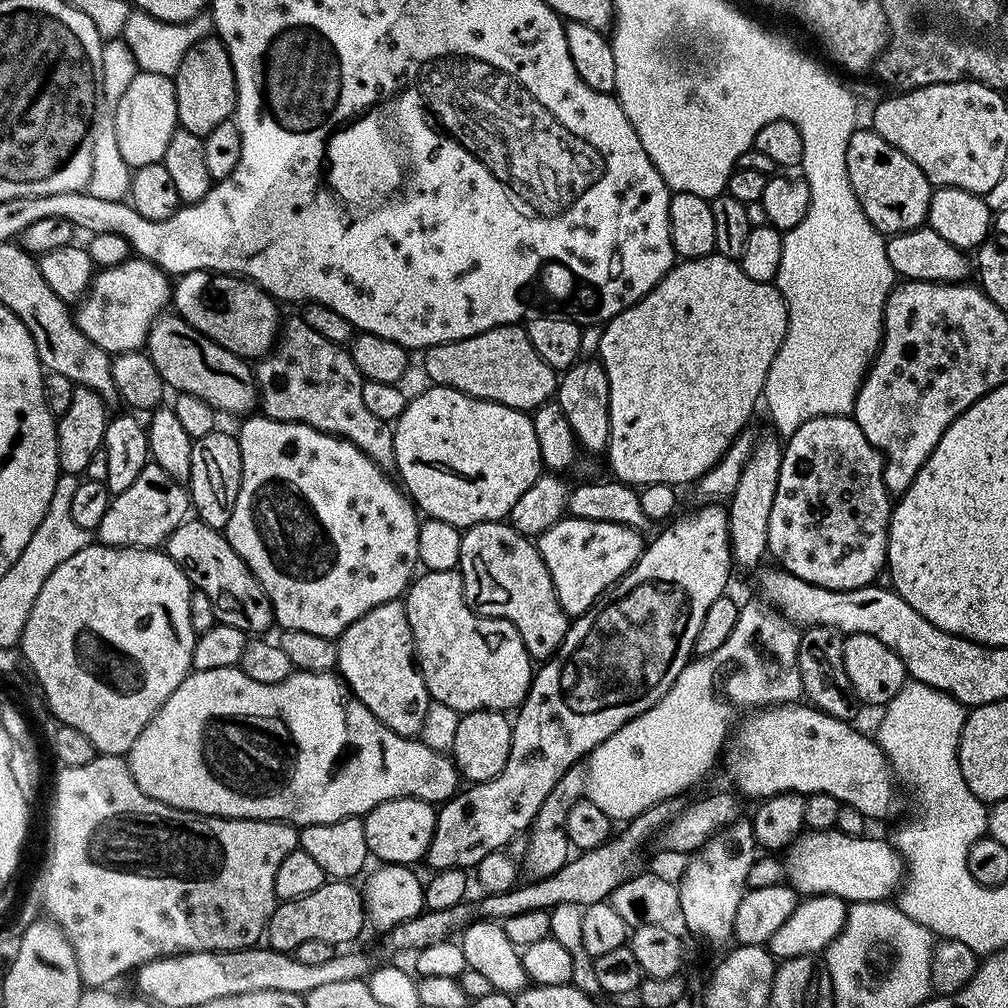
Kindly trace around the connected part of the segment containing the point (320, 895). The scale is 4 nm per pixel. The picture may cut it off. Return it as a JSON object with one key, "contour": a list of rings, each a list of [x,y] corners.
{"contour":[[[329,879],[318,890],[314,890],[314,894],[306,894],[302,898],[294,898],[293,900],[285,900],[277,903],[276,909],[272,911],[272,917],[268,919],[266,929],[267,947],[274,951],[282,953],[295,953],[296,948],[302,942],[309,942],[315,939],[321,939],[322,942],[332,943],[335,946],[348,946],[352,939],[366,927],[365,913],[365,897],[362,895],[361,889],[355,888],[355,883],[346,880]]]}

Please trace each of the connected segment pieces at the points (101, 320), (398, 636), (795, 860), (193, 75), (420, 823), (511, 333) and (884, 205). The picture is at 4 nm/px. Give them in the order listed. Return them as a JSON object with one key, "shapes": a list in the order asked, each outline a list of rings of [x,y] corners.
{"shapes":[[[[129,258],[112,268],[100,268],[93,275],[88,291],[75,305],[74,319],[78,330],[82,330],[82,334],[86,334],[86,338],[103,352],[135,352],[145,347],[150,325],[169,300],[169,273],[148,260]]],[[[403,603],[380,604],[346,626],[346,630],[336,640],[336,668],[343,683],[351,688],[353,696],[360,699],[390,730],[394,730],[399,736],[415,737],[423,729],[430,697],[428,687],[424,685],[424,676],[414,659],[412,631]]],[[[808,830],[796,837],[786,849],[786,880],[797,893],[804,896],[830,894],[852,904],[862,902],[884,902],[897,895],[898,889],[906,879],[904,859],[891,843],[884,840],[871,840],[865,834],[848,836],[837,830]]],[[[211,34],[194,42],[185,52],[174,75],[176,86],[176,123],[190,134],[203,138],[214,130],[214,126],[222,126],[222,122],[233,119],[236,111],[236,75],[230,62],[230,54],[219,36]]],[[[403,796],[397,800],[387,800],[363,817],[366,830],[366,846],[373,857],[384,864],[415,865],[415,860],[423,861],[436,829],[437,809],[429,801],[418,800],[415,796]]],[[[519,323],[504,324],[480,332],[468,339],[436,344],[425,349],[424,370],[433,385],[457,389],[467,396],[478,397],[479,400],[496,401],[510,406],[512,409],[532,412],[555,397],[559,389],[557,371],[541,358],[528,336],[527,329]]],[[[860,126],[852,133],[846,146],[846,170],[850,186],[871,224],[885,234],[909,232],[911,228],[921,227],[928,219],[928,207],[934,186],[886,138],[882,138],[871,127]]]]}

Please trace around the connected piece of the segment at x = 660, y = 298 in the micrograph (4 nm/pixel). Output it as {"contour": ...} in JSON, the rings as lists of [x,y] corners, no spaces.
{"contour":[[[713,254],[710,256],[700,256],[696,260],[681,259],[679,263],[673,266],[671,270],[656,283],[655,288],[653,288],[651,292],[644,295],[638,303],[631,304],[625,312],[618,313],[613,320],[607,321],[607,323],[603,325],[603,328],[604,333],[600,336],[601,362],[599,361],[599,363],[602,365],[602,371],[608,375],[608,389],[610,390],[610,398],[608,399],[608,442],[606,445],[606,457],[608,456],[608,464],[612,467],[613,474],[611,475],[615,477],[617,481],[631,486],[647,486],[649,484],[671,484],[673,486],[681,486],[680,484],[688,484],[691,480],[693,480],[693,482],[699,481],[702,476],[711,471],[711,469],[722,459],[725,452],[732,447],[733,440],[747,429],[744,427],[747,426],[748,419],[751,418],[752,411],[756,408],[756,403],[761,403],[764,383],[768,377],[770,366],[774,362],[774,358],[778,354],[778,350],[786,338],[786,330],[788,329],[788,304],[784,301],[784,296],[779,288],[776,287],[775,283],[769,282],[763,284],[762,282],[754,282],[754,278],[746,278],[746,274],[740,269],[737,261],[719,254]]]}

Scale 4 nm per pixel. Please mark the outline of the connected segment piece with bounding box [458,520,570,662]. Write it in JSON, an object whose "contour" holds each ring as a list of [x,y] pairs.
{"contour":[[[499,520],[473,524],[462,532],[458,571],[463,579],[465,602],[482,617],[498,617],[510,621],[518,629],[531,658],[543,662],[560,647],[568,632],[570,620],[557,601],[550,570],[546,570],[546,562],[542,562],[539,550],[529,537],[514,530],[511,524]]]}

